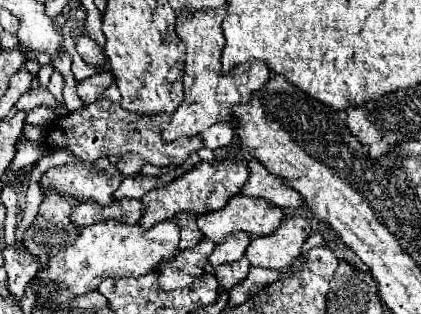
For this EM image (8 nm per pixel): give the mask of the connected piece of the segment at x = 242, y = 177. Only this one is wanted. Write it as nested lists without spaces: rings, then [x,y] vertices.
[[[225,160],[225,162],[215,162],[215,164],[199,162],[193,170],[185,172],[171,184],[155,188],[153,192],[147,192],[143,196],[141,202],[145,206],[145,212],[139,220],[139,228],[149,230],[151,226],[155,226],[163,220],[171,220],[177,212],[191,212],[191,214],[201,216],[207,212],[221,210],[231,196],[241,192],[241,186],[247,182],[247,178],[249,178],[249,170],[243,160],[237,160],[237,162]]]

